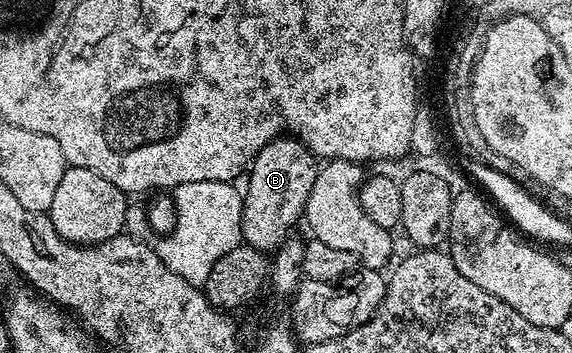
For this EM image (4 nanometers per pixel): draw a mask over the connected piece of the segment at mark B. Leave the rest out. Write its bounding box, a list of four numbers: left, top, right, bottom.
[242,135,320,255]

